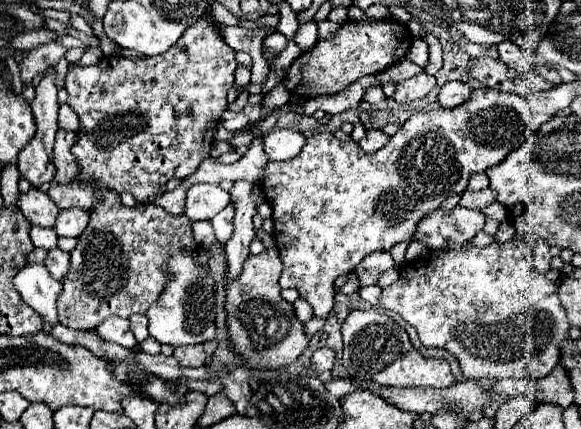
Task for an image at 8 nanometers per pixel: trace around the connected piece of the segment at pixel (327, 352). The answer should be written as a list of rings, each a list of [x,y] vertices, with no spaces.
[[[318,348],[310,358],[310,368],[318,374],[332,370],[332,366],[334,366],[334,350],[330,348]]]

